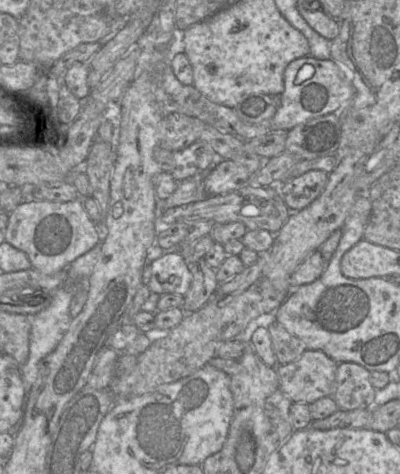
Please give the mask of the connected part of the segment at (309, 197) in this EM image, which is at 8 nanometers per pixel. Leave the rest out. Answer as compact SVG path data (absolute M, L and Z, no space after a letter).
M310 170L286 180L281 187L281 197L291 212L299 212L313 202L324 190L328 174L321 170Z

